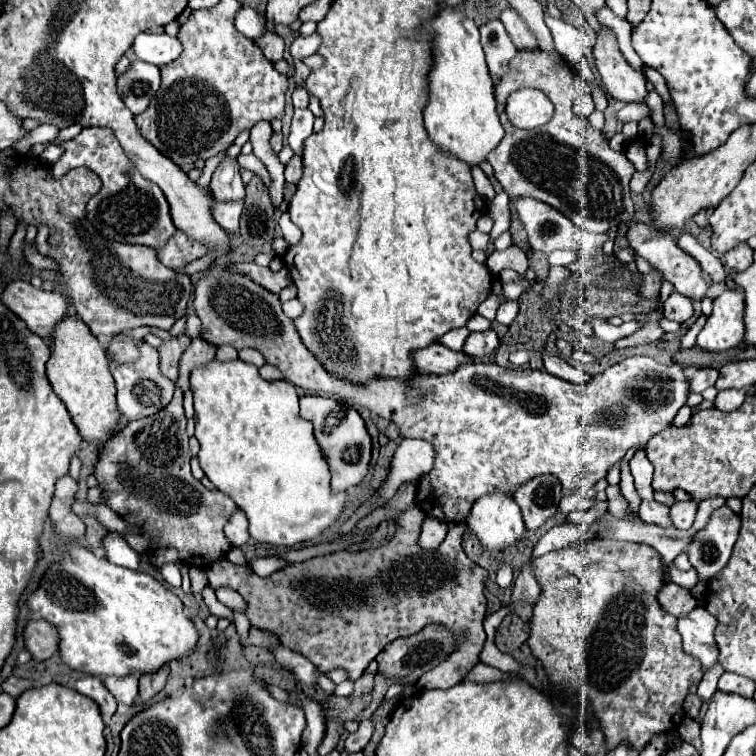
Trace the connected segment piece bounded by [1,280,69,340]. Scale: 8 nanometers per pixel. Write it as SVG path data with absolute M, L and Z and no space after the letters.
M25 280L9 282L1 300L31 332L45 340L51 340L57 322L69 316L69 298L65 294L45 292Z

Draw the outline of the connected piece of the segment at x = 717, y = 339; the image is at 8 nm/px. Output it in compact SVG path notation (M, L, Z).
M739 288L725 290L713 300L713 312L697 336L697 346L709 352L735 348L745 338L745 294Z

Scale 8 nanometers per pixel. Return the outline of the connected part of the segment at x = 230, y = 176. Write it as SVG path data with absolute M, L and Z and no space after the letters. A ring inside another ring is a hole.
M225 158L211 180L211 194L217 202L239 202L245 198L245 186L239 176L239 164L235 158Z

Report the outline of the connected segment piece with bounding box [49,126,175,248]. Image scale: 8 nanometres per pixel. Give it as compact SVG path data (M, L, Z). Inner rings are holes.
M101 126L83 128L79 136L59 146L63 148L61 158L49 166L49 176L53 180L65 176L65 172L69 170L83 166L95 172L103 182L101 190L89 200L85 210L87 220L99 230L101 236L121 244L141 244L141 246L157 248L163 246L175 234L175 226L169 216L169 204L165 200L165 194L157 184L149 182L147 178L141 176L141 172L135 170L137 166L133 166L133 162L117 142L113 130Z

